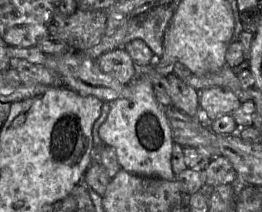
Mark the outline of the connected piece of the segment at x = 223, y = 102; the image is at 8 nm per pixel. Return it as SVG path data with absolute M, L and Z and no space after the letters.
M210 87L199 91L200 112L208 123L231 114L241 104L237 96L228 88Z

